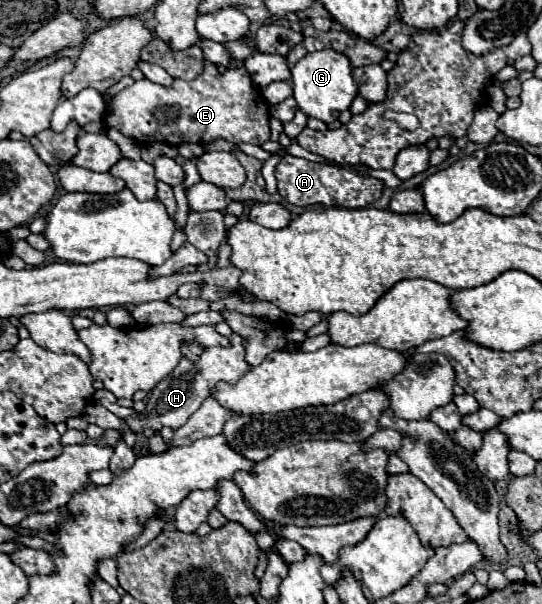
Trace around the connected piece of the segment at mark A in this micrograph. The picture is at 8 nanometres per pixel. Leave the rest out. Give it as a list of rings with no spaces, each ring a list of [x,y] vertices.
[[[283,156],[275,168],[275,178],[277,178],[277,190],[287,202],[307,208],[313,204],[323,204],[323,206],[341,206],[341,208],[363,208],[369,200],[377,200],[383,190],[383,182],[373,178],[373,176],[361,176],[351,170],[343,170],[337,166],[329,164],[317,164],[309,162],[305,158],[295,158],[295,156]]]

